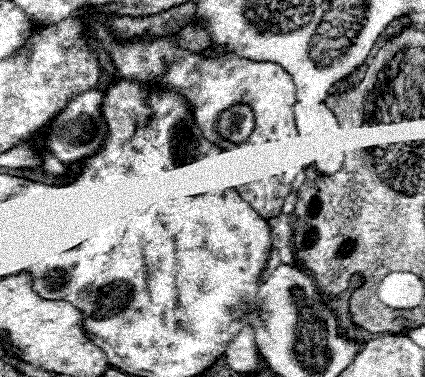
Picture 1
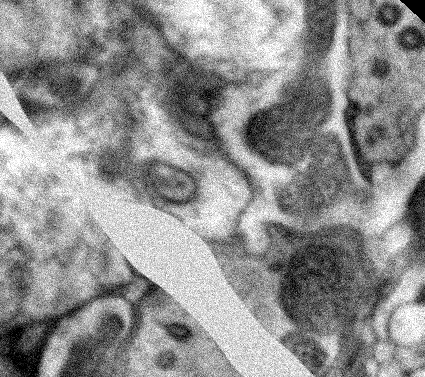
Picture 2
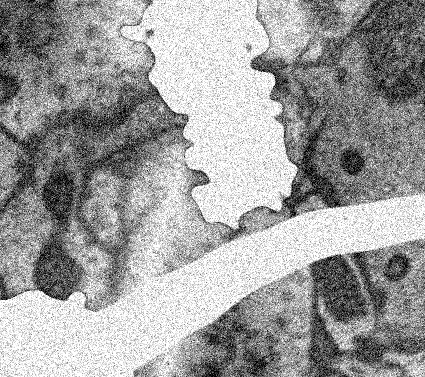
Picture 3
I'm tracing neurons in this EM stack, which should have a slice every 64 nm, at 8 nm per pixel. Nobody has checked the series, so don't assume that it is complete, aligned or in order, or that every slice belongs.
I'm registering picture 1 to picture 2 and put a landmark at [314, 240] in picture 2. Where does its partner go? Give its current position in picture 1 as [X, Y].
[376, 75]

